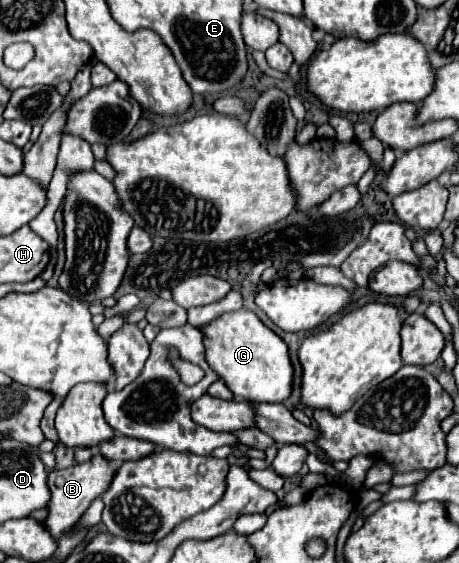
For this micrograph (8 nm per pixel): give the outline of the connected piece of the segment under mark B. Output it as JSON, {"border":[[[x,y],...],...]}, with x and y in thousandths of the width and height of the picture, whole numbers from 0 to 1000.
{"border":[[[207,805],[203,815],[190,822],[172,822],[172,826],[146,829],[146,833],[115,833],[102,851],[102,861],[111,869],[111,890],[102,893],[102,918],[94,922],[98,940],[120,957],[129,954],[129,947],[142,947],[146,940],[155,940],[155,933],[163,933],[163,925],[172,925],[172,918],[190,908],[194,893],[207,883],[216,883],[220,876],[229,876],[246,844],[251,844],[251,833],[216,805]]]}

